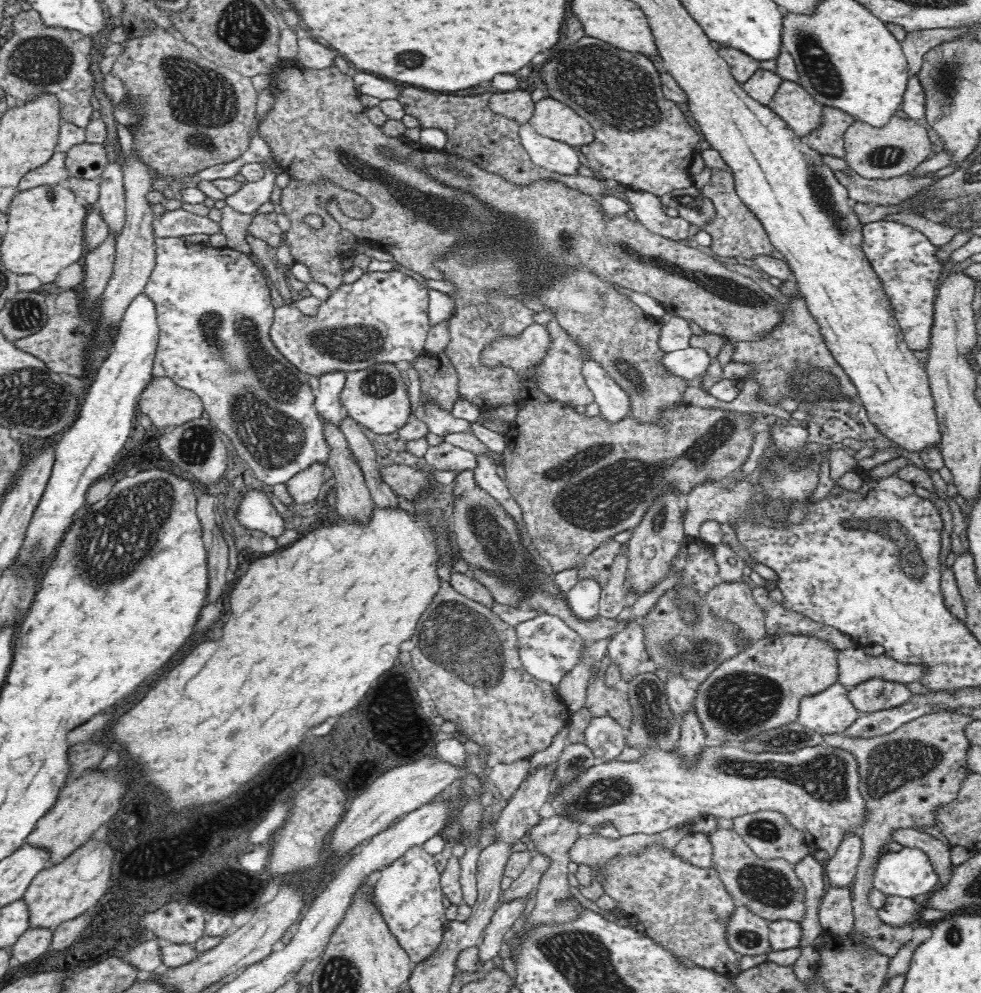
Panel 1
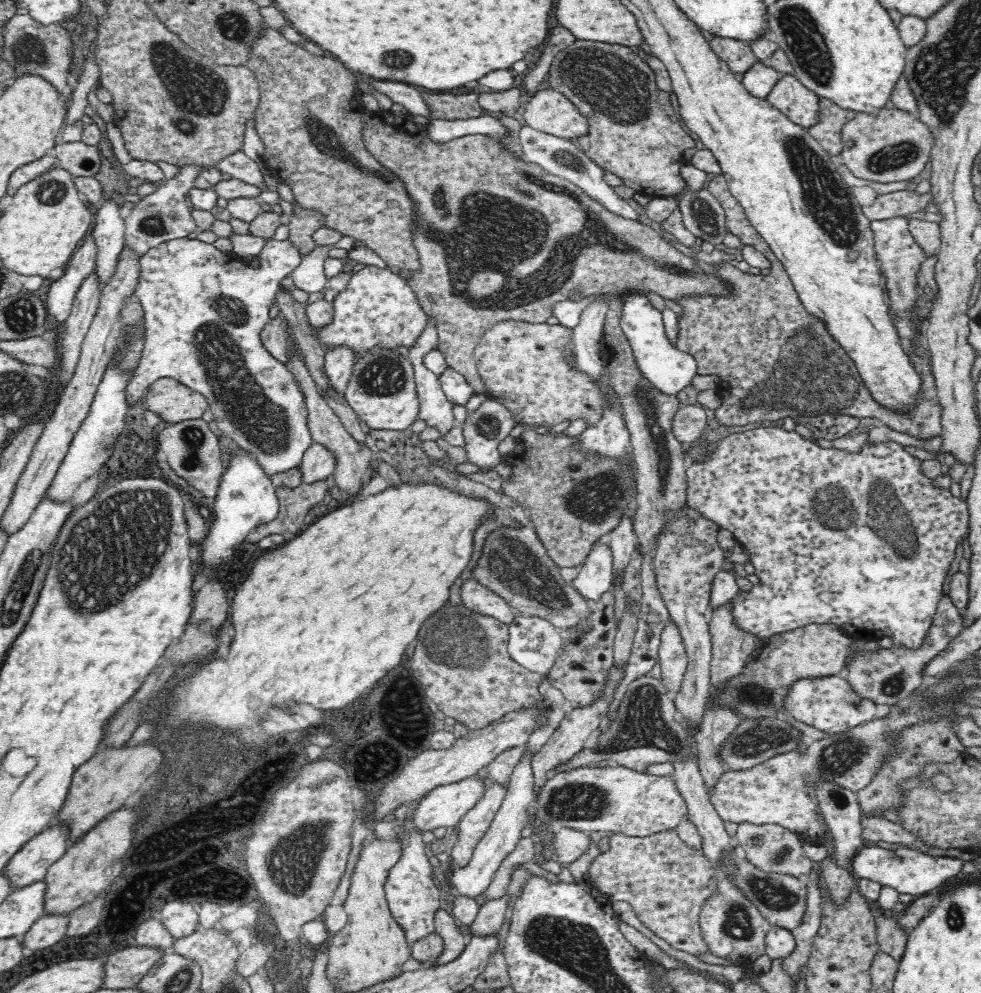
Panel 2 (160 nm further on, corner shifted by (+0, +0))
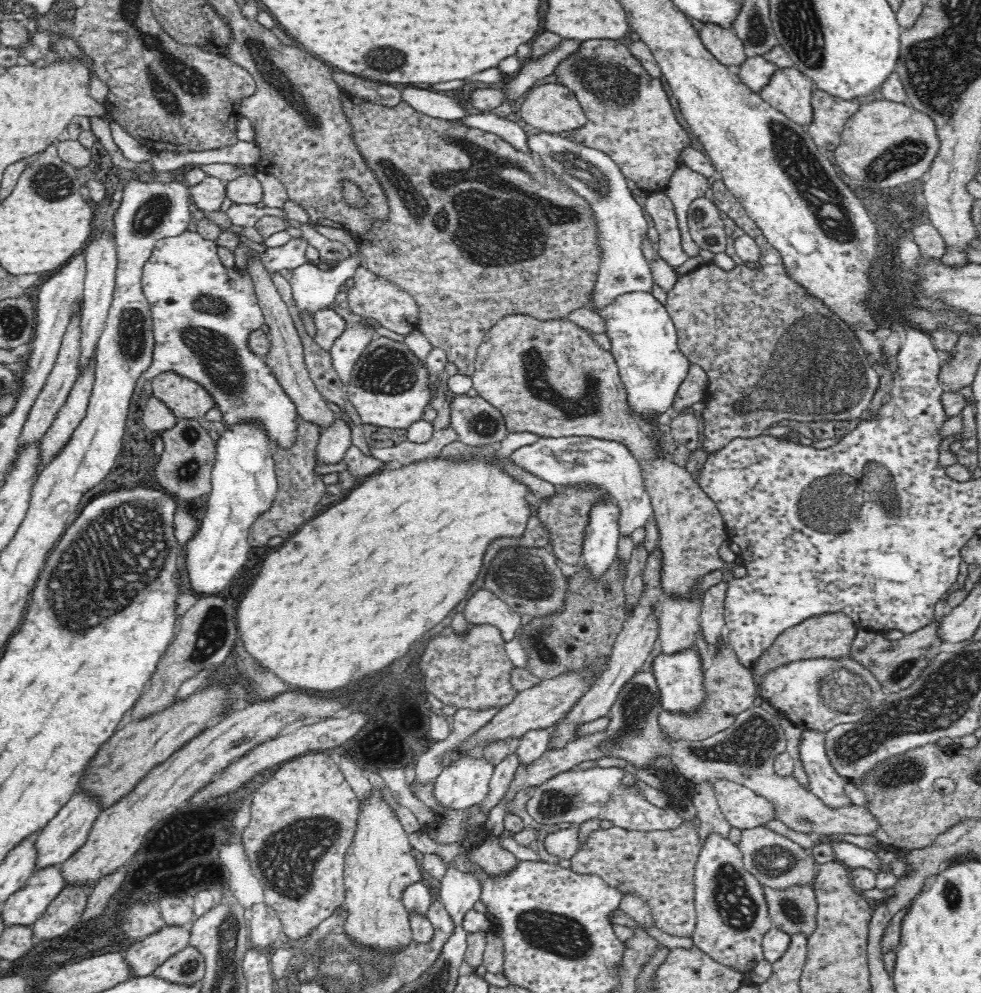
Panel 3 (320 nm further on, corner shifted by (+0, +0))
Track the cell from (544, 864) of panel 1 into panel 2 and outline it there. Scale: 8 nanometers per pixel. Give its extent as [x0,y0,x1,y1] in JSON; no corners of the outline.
[468,895,510,937]

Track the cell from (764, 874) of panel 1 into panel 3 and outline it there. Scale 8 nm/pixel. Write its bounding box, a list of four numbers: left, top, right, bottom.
[763,885,819,940]

